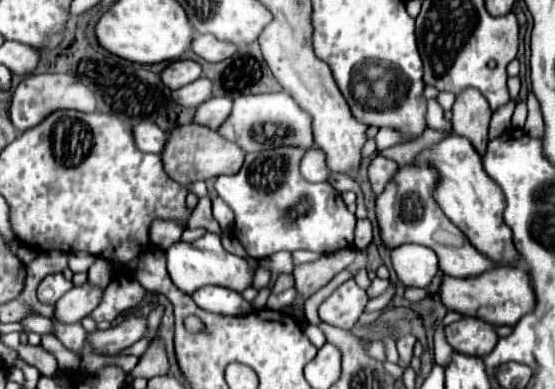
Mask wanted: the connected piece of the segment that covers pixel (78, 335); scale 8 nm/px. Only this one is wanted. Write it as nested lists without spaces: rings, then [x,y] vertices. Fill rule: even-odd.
[[[52,319],[54,323],[54,335],[58,337],[58,341],[62,341],[64,347],[72,349],[72,351],[80,351],[84,341],[86,341],[86,329],[82,327],[82,323],[76,323],[76,325],[64,325],[56,319]]]

